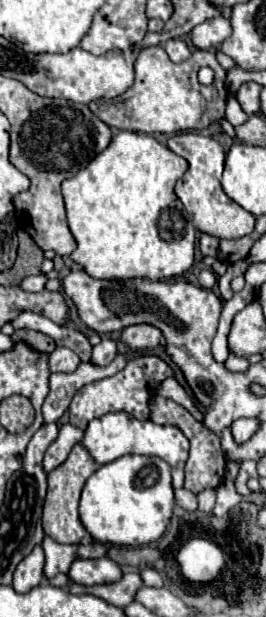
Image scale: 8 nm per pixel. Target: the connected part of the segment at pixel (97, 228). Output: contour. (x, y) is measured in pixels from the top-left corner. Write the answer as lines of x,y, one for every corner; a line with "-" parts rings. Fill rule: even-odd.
120,130
110,146
100,152
84,170
74,178
62,182
62,196
66,202
68,226
78,242
78,248
70,258
84,268
92,278
122,280
122,278
146,278
146,280
170,280
182,276
194,262
196,228
190,222
188,212
174,194
174,184
186,172
188,162
156,142
148,134

